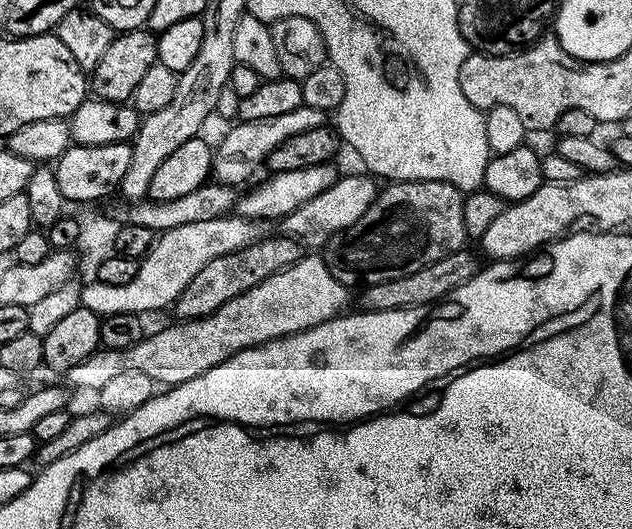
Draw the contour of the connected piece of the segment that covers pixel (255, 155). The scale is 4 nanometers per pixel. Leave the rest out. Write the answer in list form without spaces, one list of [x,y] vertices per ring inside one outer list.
[[[301,104],[287,114],[278,114],[275,118],[234,123],[222,144],[213,149],[212,175],[218,184],[240,186],[244,180],[252,178],[253,171],[257,167],[260,169],[264,165],[271,150],[275,150],[275,146],[287,142],[287,138],[295,138],[295,134],[303,134],[303,130],[315,130],[315,126],[326,126],[326,124],[327,114],[306,104]]]

